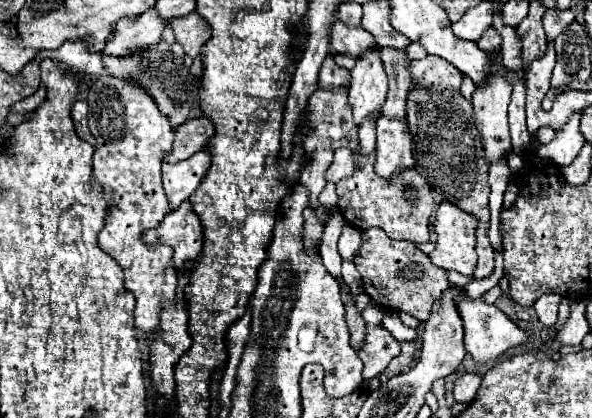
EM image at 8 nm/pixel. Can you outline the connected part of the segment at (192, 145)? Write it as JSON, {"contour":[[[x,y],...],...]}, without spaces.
{"contour":[[[192,118],[176,128],[176,138],[174,146],[170,152],[162,156],[162,162],[166,164],[176,164],[180,160],[190,158],[198,150],[202,150],[208,142],[208,138],[214,134],[214,126],[210,124],[208,118]]]}

